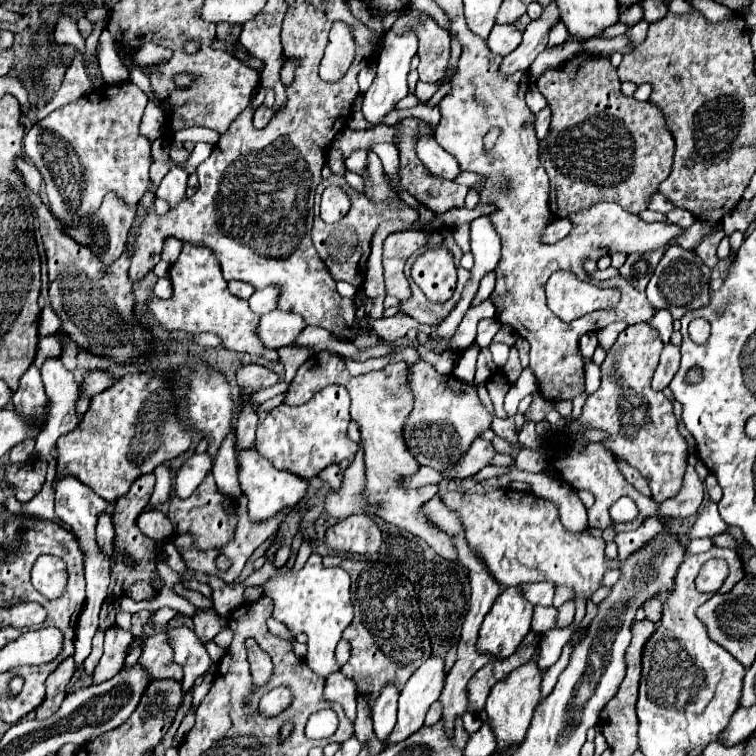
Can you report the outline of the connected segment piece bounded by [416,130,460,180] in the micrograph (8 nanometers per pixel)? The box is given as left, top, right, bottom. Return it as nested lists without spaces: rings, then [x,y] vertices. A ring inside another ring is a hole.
[[[416,132],[416,154],[432,174],[452,180],[460,172],[456,158],[442,150],[434,138],[434,132]]]

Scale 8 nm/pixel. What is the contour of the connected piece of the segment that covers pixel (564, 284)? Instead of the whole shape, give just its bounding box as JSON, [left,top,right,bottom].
[546,272,620,322]

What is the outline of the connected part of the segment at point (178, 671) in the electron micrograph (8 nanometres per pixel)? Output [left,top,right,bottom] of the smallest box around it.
[138,634,182,680]

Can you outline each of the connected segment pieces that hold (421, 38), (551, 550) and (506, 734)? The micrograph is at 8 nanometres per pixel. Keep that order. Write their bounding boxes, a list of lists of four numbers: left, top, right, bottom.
[[392,8,450,82],[442,488,620,628],[486,646,542,752]]

